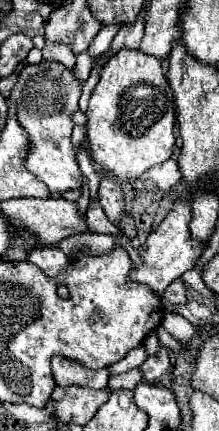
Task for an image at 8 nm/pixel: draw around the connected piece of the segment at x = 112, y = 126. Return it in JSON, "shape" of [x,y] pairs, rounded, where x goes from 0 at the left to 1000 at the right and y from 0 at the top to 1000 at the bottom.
{"shape":[[[562,111],[479,148],[388,269],[416,367],[562,427],[616,422],[689,385],[781,367],[799,334],[781,200],[744,176],[726,139],[653,130],[635,116]]]}

